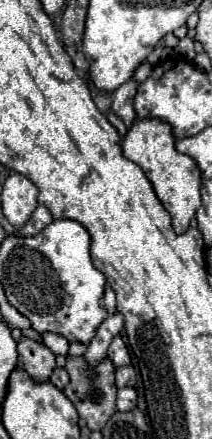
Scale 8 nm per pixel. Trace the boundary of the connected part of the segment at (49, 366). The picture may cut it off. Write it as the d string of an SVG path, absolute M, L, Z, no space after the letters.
M21 338L17 350L23 370L35 382L47 382L51 378L51 372L55 368L55 354L45 344L33 342L29 338Z

